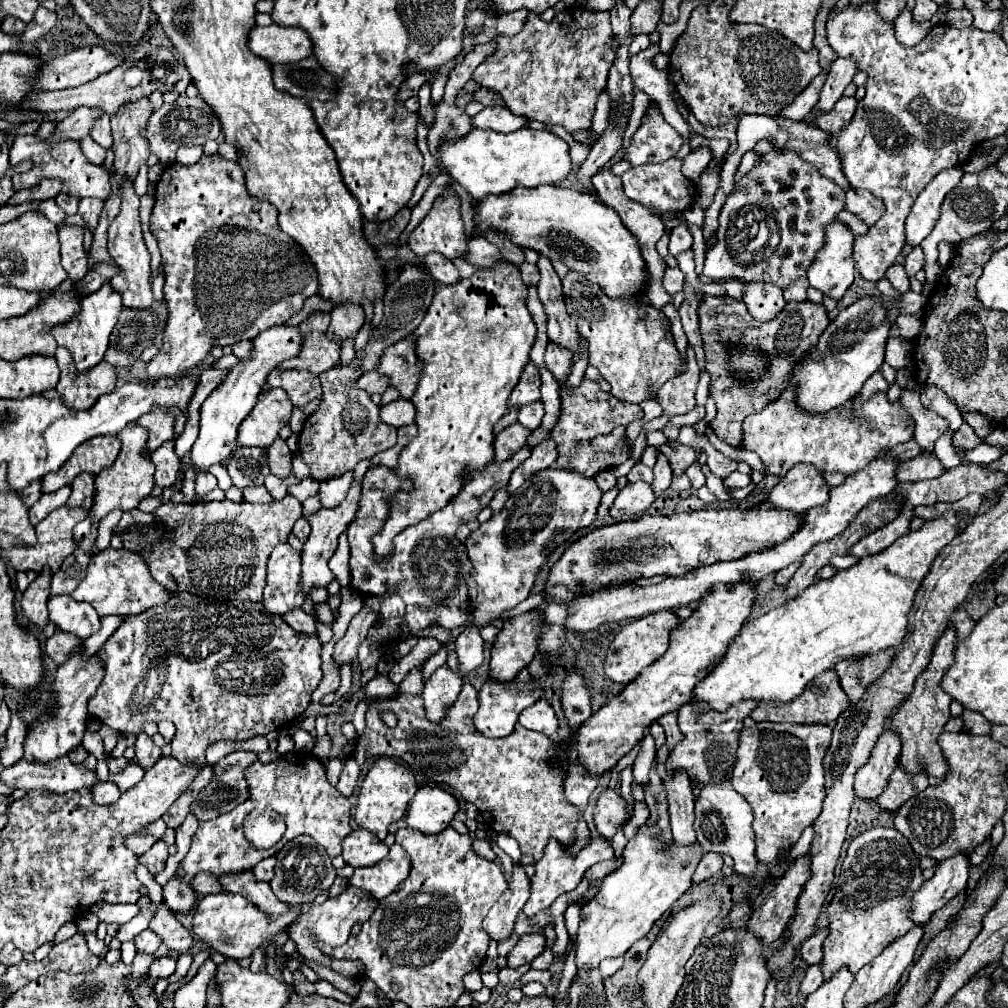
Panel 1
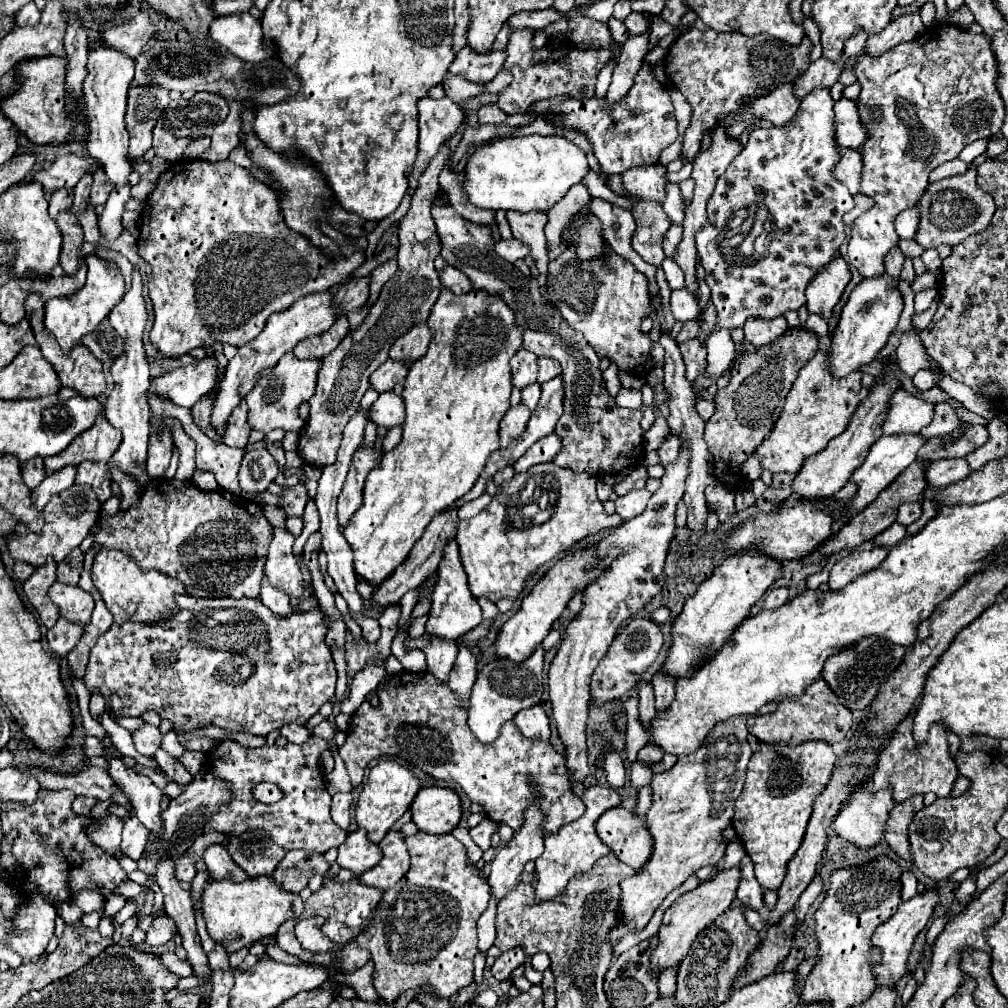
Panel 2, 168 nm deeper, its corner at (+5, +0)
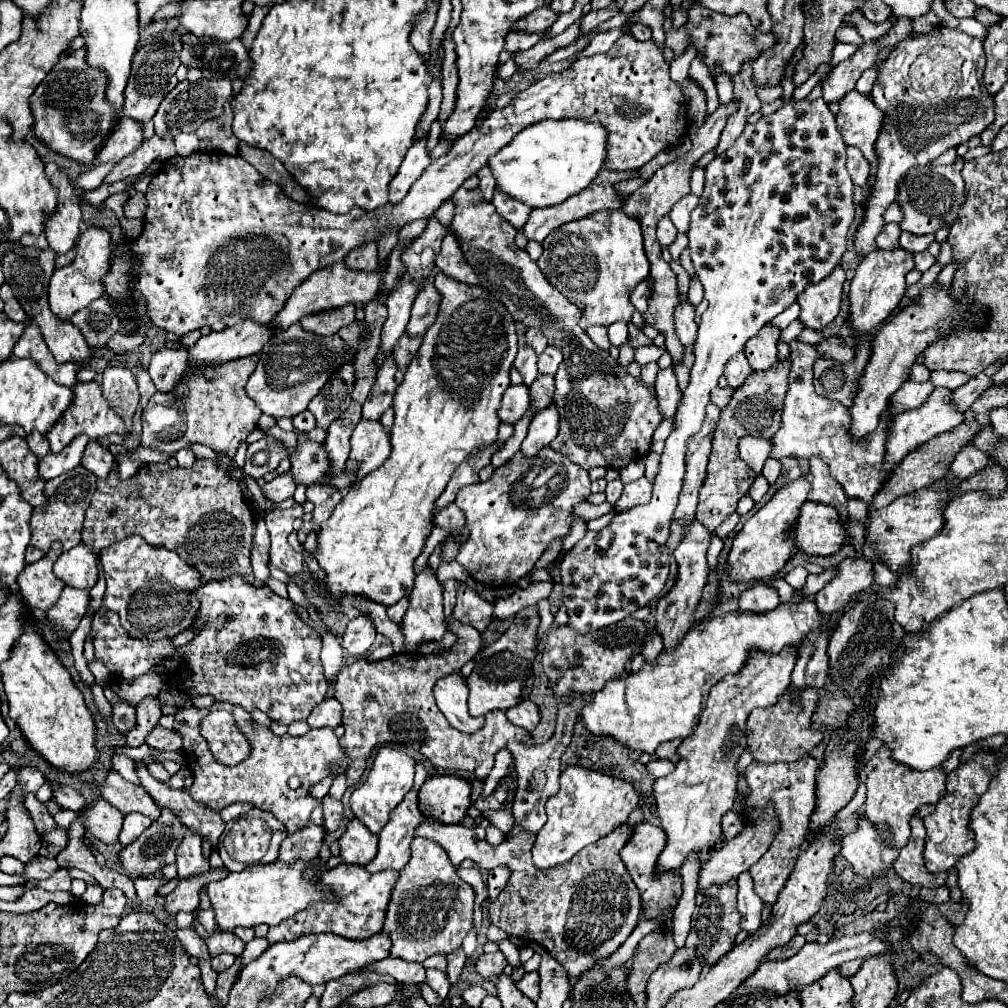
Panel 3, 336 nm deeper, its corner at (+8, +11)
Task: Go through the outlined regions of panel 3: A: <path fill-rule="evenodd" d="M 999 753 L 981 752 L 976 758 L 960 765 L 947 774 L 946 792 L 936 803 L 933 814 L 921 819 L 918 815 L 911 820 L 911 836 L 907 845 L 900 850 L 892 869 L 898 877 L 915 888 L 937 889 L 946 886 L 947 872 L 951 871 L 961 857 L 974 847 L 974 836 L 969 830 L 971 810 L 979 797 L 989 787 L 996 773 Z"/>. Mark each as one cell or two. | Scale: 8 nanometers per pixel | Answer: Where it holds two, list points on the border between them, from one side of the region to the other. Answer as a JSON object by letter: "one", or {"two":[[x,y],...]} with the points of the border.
{"A":{"two":[[922,819],[925,829],[922,853],[924,866],[932,873],[944,871],[946,873]]}}

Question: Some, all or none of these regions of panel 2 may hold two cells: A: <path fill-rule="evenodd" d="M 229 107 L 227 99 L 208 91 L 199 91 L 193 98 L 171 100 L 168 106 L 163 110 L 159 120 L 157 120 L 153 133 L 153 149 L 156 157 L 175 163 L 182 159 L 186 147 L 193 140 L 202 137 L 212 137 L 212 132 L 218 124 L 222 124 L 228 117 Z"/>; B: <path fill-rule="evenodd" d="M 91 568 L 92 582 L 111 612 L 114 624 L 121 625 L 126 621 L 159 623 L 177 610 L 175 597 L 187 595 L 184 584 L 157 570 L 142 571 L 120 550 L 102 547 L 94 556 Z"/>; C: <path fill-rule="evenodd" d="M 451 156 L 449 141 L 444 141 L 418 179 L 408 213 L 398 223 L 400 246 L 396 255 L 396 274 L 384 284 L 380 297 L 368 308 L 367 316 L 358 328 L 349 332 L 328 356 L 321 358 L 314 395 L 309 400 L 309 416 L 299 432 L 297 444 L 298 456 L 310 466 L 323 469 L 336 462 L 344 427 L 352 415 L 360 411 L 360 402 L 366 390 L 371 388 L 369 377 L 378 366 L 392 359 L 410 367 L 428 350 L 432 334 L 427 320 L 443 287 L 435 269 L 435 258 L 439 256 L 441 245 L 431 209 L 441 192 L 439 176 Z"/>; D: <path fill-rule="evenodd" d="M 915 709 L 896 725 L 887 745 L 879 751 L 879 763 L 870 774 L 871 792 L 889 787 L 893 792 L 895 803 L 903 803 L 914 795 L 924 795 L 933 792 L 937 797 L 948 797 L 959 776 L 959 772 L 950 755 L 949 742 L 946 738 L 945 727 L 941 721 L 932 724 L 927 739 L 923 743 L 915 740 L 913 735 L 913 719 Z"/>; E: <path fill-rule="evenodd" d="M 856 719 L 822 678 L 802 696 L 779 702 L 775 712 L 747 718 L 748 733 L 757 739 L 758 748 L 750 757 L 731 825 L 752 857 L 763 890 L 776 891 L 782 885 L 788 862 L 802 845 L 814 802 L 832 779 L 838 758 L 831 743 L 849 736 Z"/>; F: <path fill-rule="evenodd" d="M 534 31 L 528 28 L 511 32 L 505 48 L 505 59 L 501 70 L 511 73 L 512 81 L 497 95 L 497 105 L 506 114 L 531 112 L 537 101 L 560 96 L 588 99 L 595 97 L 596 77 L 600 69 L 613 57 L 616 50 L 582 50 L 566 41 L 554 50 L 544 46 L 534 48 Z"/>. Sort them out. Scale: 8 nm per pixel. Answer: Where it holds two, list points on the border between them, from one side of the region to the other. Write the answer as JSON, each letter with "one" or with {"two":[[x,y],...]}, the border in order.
{"A":"one","B":"one","C":{"two":[[426,323],[417,323],[401,335],[390,346],[388,351],[389,358]]},"D":"one","E":{"two":[[757,741],[797,743],[803,742],[806,739],[823,739],[830,743]]},"F":"one"}

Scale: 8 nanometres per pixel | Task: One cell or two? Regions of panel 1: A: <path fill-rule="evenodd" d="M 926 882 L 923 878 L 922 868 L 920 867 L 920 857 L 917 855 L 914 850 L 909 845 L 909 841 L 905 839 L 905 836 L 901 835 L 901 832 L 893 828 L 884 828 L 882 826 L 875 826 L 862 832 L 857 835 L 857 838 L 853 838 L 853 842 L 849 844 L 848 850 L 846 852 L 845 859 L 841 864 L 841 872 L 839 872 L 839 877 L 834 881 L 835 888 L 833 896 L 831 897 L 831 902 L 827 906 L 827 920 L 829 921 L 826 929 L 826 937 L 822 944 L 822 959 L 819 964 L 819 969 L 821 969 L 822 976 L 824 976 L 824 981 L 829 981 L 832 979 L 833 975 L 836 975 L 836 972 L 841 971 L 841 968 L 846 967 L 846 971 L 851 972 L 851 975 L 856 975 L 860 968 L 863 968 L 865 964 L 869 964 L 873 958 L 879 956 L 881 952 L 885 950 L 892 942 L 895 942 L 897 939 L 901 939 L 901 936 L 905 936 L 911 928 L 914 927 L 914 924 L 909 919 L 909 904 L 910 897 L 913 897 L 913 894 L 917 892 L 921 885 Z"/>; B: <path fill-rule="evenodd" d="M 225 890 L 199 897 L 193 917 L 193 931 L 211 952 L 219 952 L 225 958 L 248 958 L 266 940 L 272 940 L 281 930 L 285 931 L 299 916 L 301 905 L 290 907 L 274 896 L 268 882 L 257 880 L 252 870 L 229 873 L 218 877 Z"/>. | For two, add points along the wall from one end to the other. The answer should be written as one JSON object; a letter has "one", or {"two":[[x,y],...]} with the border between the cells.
{"A":"one","B":{"two":[[225,891],[240,893],[258,908],[274,916],[290,908]]}}

